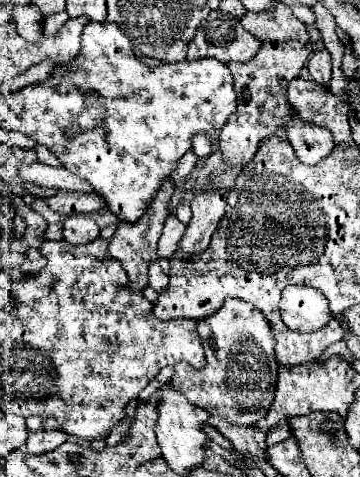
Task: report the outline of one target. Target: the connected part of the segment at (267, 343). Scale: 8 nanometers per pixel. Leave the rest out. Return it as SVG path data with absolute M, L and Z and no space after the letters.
M227 299L217 313L197 323L197 331L205 347L205 369L193 371L189 363L179 363L169 383L191 403L205 407L217 417L249 413L253 409L267 413L275 397L279 367L277 359L273 359L273 333L269 331L269 321L249 303Z

